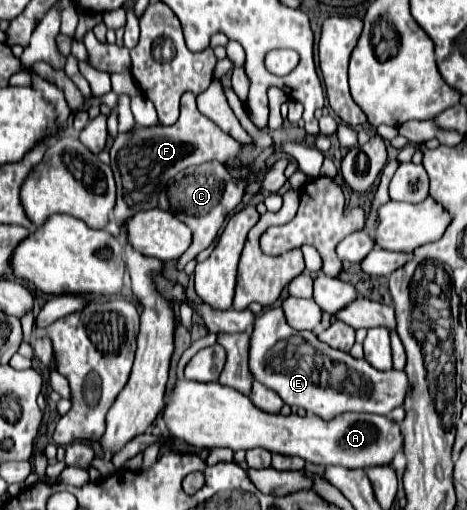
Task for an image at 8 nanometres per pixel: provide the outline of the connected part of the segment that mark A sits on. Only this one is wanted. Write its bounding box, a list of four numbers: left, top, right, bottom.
[163,379,403,469]

